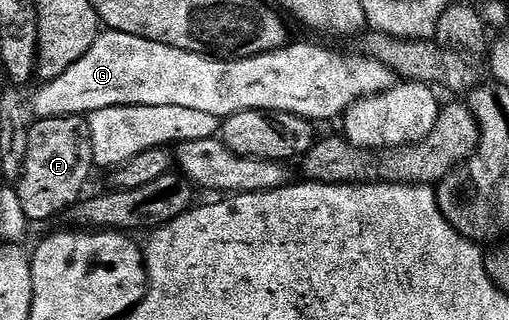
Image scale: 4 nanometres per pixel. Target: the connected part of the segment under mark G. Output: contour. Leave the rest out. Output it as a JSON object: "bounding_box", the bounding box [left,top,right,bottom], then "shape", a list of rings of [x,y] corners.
{"bounding_box":[31,30,399,122],"shape":[[[105,30],[95,38],[91,50],[87,50],[87,54],[83,54],[83,58],[79,58],[79,62],[75,62],[75,66],[63,70],[63,74],[59,74],[59,78],[48,80],[40,85],[41,89],[34,94],[33,100],[31,96],[31,112],[34,117],[42,116],[45,119],[42,121],[57,122],[62,118],[85,118],[95,110],[107,110],[115,106],[183,106],[187,110],[203,110],[203,114],[211,114],[215,118],[224,118],[236,112],[286,112],[287,114],[302,116],[314,122],[333,120],[336,116],[337,119],[344,117],[345,112],[356,100],[383,94],[387,90],[391,90],[393,85],[398,83],[399,80],[396,74],[391,70],[387,70],[387,66],[383,66],[383,62],[375,62],[375,58],[371,58],[370,56],[352,55],[344,56],[341,52],[332,52],[331,49],[320,48],[317,44],[296,44],[296,42],[290,42],[284,48],[268,52],[262,56],[252,56],[246,60],[218,60],[215,56],[204,56],[203,54],[195,54],[187,50],[179,50],[175,46],[167,46],[163,42],[139,38],[135,34],[123,34],[122,32]]]}

